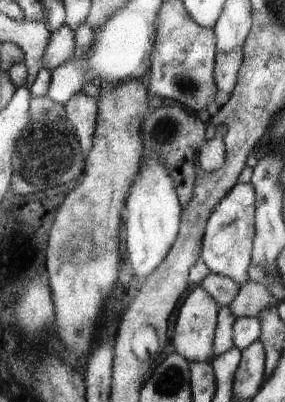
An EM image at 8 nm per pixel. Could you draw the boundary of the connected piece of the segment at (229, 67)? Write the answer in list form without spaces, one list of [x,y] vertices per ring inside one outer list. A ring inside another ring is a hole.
[[[242,47],[232,53],[219,51],[215,71],[218,93],[227,93],[232,96],[240,79],[240,71],[244,68],[244,61],[246,61],[246,53]]]

